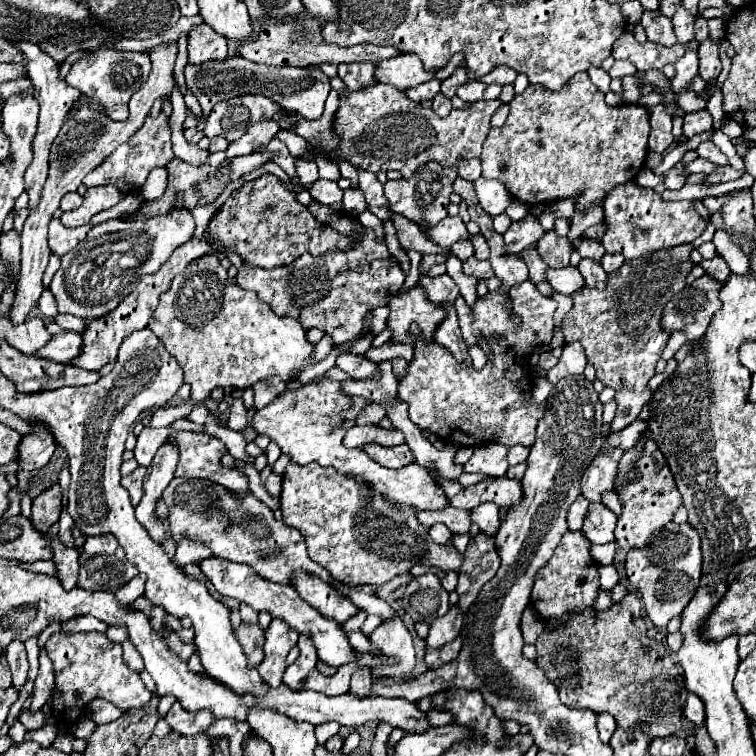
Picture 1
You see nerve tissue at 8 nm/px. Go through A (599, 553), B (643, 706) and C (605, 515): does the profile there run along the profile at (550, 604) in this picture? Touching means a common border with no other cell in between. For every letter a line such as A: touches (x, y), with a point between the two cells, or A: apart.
A: touches (591, 555)
B: touches (568, 612)
C: touches (585, 536)

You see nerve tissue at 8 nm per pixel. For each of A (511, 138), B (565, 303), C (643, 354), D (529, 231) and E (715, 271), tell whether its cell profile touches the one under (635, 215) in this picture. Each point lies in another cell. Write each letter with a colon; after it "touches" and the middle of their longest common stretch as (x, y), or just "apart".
A: touches (613, 188)
B: apart
C: touches (658, 249)
D: apart
E: apart

